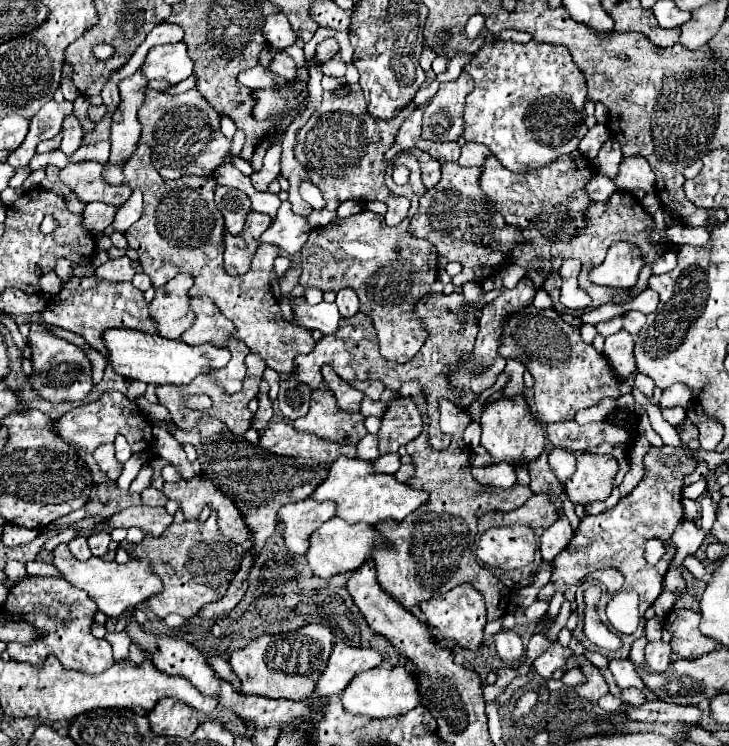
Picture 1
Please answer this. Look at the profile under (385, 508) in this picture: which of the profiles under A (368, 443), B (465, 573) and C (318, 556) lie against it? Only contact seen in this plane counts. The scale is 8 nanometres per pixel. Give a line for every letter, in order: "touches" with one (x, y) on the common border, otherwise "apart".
A: touches (363, 459)
B: touches (413, 511)
C: touches (353, 523)

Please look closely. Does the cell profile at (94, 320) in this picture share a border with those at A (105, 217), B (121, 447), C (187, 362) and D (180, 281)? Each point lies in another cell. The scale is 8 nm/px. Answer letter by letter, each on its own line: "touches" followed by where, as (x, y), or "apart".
A: apart
B: apart
C: touches (123, 328)
D: touches (153, 318)

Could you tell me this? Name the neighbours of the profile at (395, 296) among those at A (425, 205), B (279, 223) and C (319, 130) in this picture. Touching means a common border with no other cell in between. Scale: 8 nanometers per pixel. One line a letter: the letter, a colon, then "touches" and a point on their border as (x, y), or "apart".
A: touches (419, 237)
B: touches (305, 243)
C: touches (396, 195)

